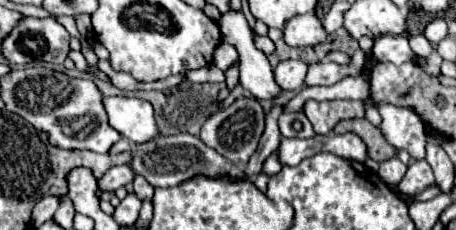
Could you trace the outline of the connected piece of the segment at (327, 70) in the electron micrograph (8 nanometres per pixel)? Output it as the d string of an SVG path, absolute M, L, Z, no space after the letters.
M359 48L349 66L339 66L335 62L313 62L309 64L309 72L305 78L307 86L331 86L339 80L343 80L345 76L357 76L363 70L363 62L361 62L361 54L363 50Z

